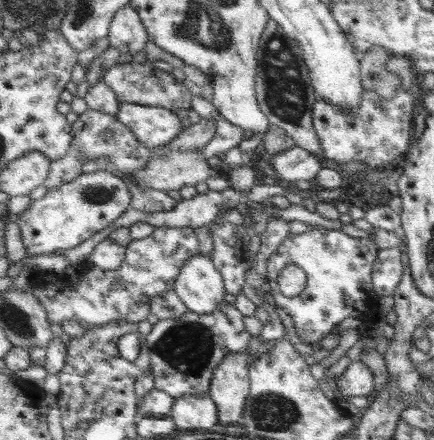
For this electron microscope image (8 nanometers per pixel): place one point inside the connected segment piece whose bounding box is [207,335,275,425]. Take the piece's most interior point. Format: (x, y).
(230, 387)

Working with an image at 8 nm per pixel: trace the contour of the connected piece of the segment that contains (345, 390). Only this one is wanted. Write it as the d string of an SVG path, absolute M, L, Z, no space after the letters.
M352 361L344 372L335 377L339 392L343 396L366 396L371 399L374 392L374 375L362 361Z

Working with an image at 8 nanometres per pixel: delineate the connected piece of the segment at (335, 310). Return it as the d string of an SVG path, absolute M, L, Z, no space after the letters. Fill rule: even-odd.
M315 226L309 232L290 233L287 237L284 237L282 244L269 256L267 262L268 282L270 282L272 289L270 294L274 297L276 305L282 307L292 317L294 328L304 342L318 343L344 318L361 320L365 323L363 328L368 329L374 325L376 326L381 311L379 309L379 297L375 294L372 286L371 272L378 251L372 240L366 237L349 236L340 229L329 230L328 228ZM289 264L299 266L307 276L307 283L303 292L298 296L294 296L294 298L280 293L278 284L279 274Z

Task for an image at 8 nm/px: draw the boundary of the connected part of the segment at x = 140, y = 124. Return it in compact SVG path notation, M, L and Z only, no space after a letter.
M122 103L117 117L152 150L168 148L186 130L176 111L164 107Z

